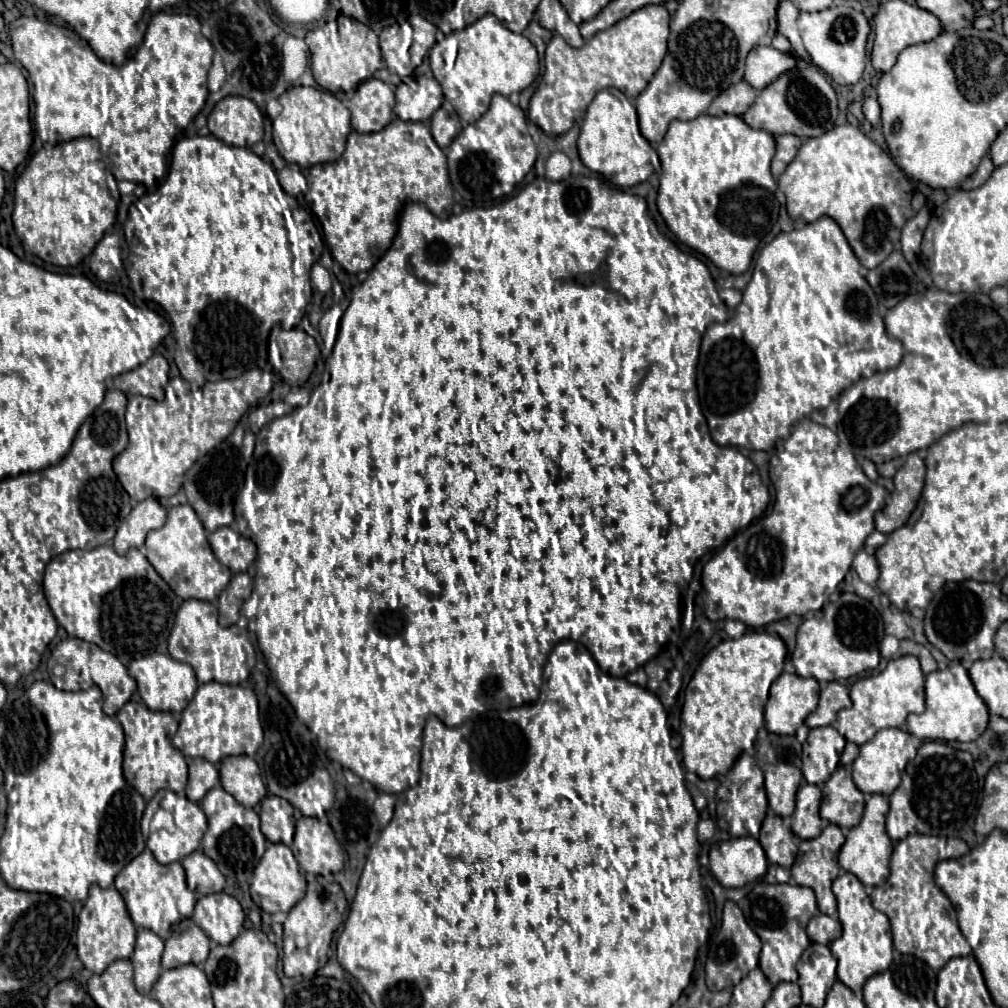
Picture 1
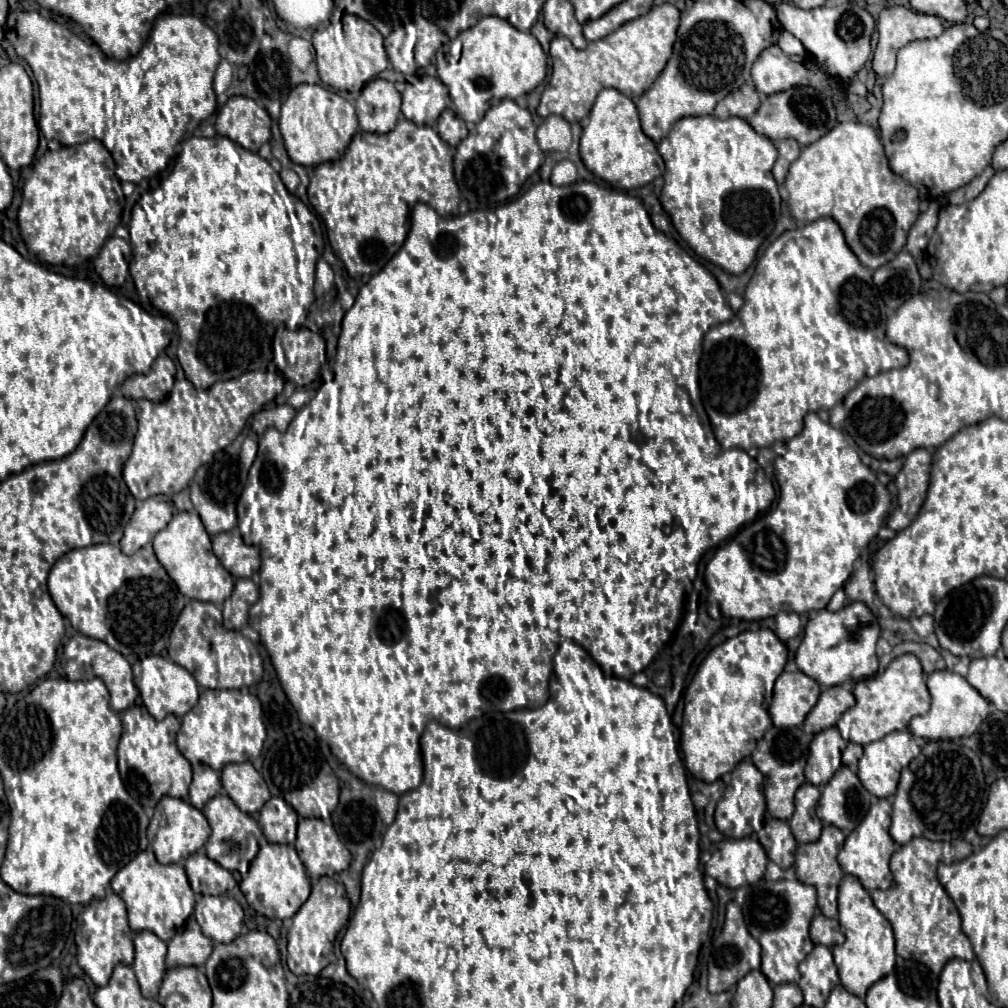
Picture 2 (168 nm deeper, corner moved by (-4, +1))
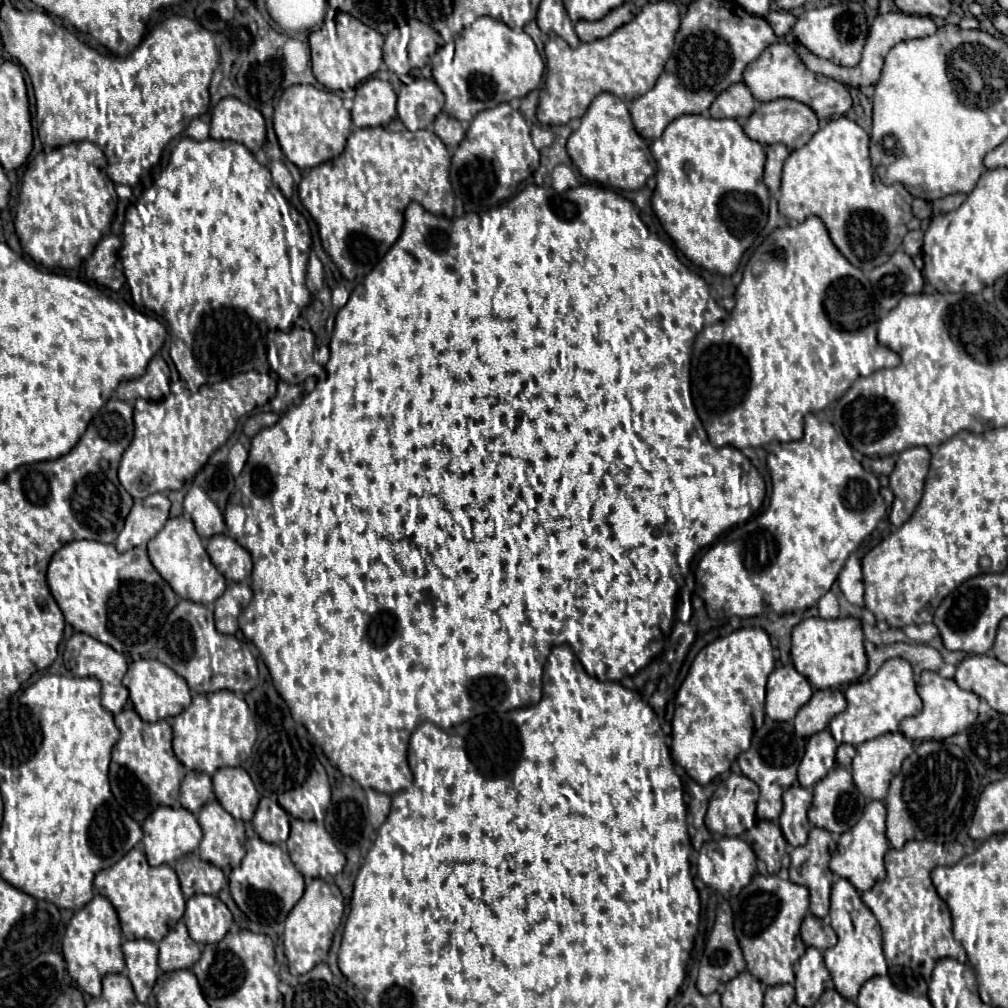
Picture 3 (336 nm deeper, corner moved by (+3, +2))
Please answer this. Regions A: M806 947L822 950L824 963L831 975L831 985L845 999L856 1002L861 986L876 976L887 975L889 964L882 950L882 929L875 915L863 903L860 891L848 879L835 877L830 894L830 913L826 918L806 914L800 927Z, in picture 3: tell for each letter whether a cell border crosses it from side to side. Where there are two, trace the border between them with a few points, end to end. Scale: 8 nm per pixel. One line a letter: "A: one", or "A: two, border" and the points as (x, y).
A: two, border (827, 916), (837, 940), (832, 946), (823, 951)

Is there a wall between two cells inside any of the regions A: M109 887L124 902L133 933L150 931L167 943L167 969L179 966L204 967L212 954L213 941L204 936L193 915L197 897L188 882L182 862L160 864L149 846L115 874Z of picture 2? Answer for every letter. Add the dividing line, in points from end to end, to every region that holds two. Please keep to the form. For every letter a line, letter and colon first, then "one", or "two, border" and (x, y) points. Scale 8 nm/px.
A: two, border (192, 915), (185, 920), (167, 942)

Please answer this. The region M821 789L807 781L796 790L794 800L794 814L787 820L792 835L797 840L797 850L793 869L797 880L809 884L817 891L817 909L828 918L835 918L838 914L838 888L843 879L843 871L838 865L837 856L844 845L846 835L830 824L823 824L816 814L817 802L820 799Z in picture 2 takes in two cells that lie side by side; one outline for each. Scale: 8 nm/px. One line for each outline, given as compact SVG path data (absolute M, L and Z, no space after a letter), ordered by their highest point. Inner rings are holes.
M807 781L796 790L794 814L787 820L797 845L816 842L822 833L823 822L816 814L821 789Z
M824 824L820 838L816 842L797 845L793 869L797 880L809 884L817 891L817 909L828 918L835 918L838 914L838 888L843 879L843 871L838 865L837 856L844 845L846 835L830 824Z

